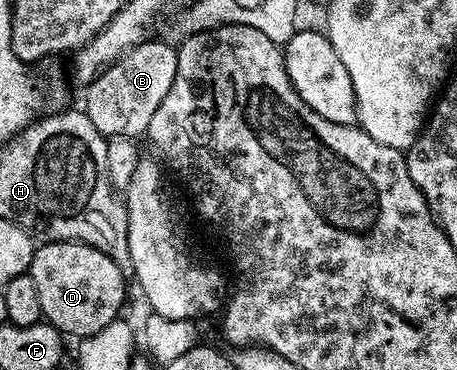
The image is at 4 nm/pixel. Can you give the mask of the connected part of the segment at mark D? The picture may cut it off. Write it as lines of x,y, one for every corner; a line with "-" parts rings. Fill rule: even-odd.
47,241
34,248
28,273
31,279
35,279
35,288
39,290
41,316
48,324
54,325
58,333
70,333
74,339
90,337
95,331
103,331
107,323
118,320
120,313
117,312
125,301
126,274
110,257
103,255
103,251
78,241

